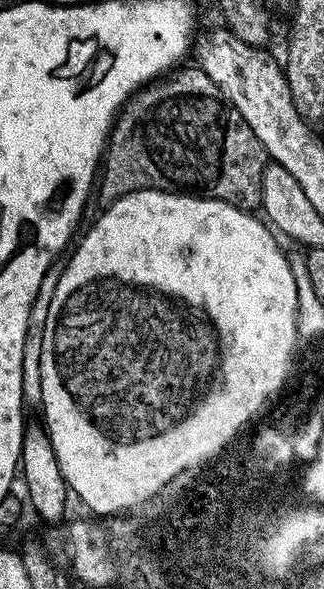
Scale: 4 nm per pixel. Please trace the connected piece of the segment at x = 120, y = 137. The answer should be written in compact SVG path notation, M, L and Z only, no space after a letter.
M182 66L166 74L160 81L142 86L121 108L113 130L109 133L99 168L99 186L95 191L95 199L101 205L114 203L136 191L176 191L206 199L222 199L240 211L253 213L260 208L261 182L267 162L263 145L259 137L255 137L251 125L243 121L239 109L229 104L211 77L207 77L200 66L192 66Z

